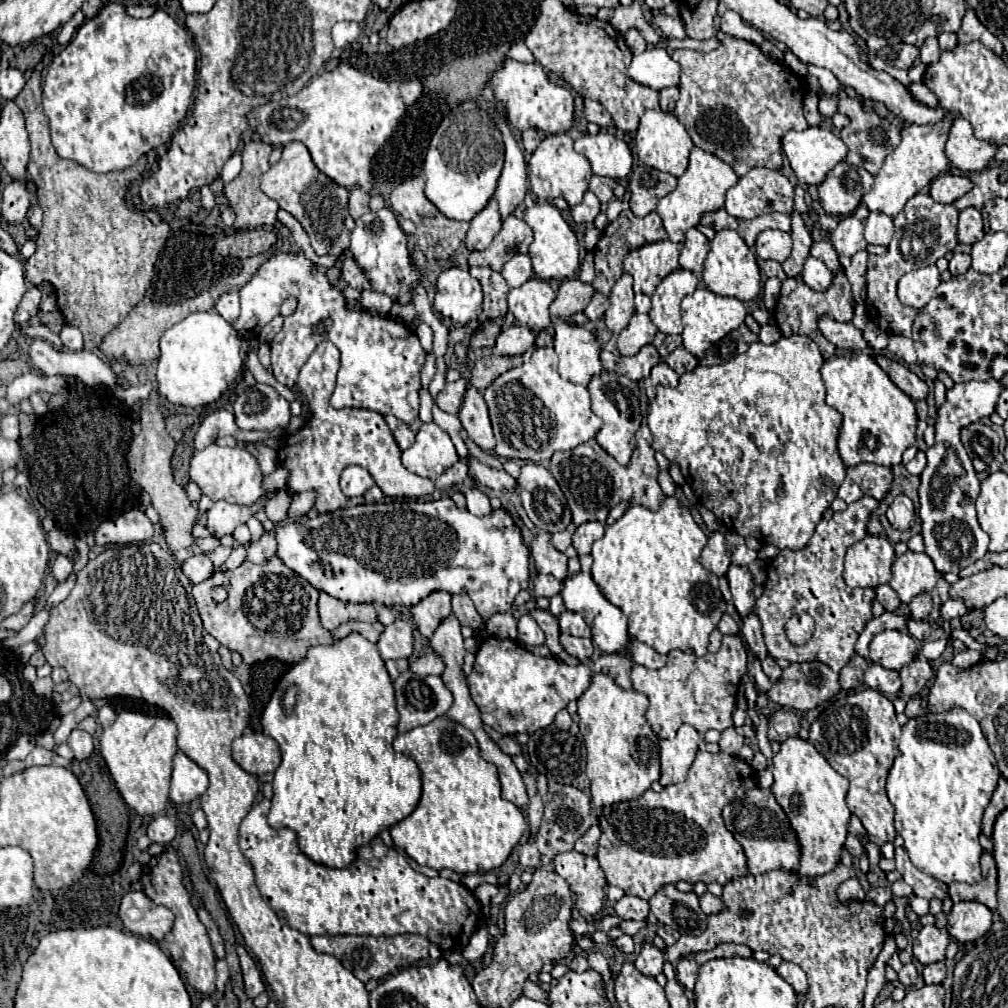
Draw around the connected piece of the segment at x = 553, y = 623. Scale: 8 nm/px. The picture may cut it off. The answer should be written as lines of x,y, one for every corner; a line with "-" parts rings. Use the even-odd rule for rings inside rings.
531,608
527,614
537,620
541,630
545,632
545,645
557,656
563,650
559,644
559,620
549,610
539,610
539,608

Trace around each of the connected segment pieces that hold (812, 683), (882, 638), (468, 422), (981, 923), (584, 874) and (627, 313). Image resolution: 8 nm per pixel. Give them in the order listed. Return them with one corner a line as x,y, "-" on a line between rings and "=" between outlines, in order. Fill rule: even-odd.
803,662
785,668
781,680
769,688
767,696
781,706
805,712
829,700
839,690
839,674
829,666
821,662
=
885,630
871,640
869,650
871,650
869,658
873,662
891,670
901,670
915,658
917,644
915,638
911,638
909,634
897,630
=
469,386
465,396
463,396
463,406
461,406
461,412
459,412
459,420
461,420
463,428
467,430
469,438
477,446
481,446
483,450
493,450
495,438
493,438
493,432
491,432
487,404
483,400
483,394
473,386
=
957,902
947,914
947,930
959,942
981,938
991,928
993,912
981,902
=
565,852
555,856
553,860
555,872
565,878
571,884
571,890
575,892
577,910
581,916
591,918
603,908
603,886
605,886
605,874
597,862
597,858
583,856
579,852
=
625,272
617,282
615,286
611,288
611,294
609,294
609,308
603,316
605,320
605,326
613,332
613,334
619,334
627,324
629,324
629,318
635,314
635,306
633,306
633,278

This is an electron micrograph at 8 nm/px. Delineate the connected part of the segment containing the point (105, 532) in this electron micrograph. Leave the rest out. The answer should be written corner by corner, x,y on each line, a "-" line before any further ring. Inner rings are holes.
133,508
113,520
105,520
95,530
95,542
105,544
129,544
129,542
149,542
153,538
153,524
143,510

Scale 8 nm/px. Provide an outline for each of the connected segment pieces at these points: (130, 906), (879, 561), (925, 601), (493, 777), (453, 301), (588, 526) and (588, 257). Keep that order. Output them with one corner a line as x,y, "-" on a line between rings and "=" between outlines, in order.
129,890
119,906
119,918
125,930
147,940
163,940
173,926
173,912
161,904
153,904
141,890
=
867,534
863,540
847,550
843,578
851,588
875,588
889,582
893,562
893,542
887,536
=
919,594
909,602
909,610
911,610
911,618
913,620
925,620
931,610
933,610
933,598
931,594
=
441,716
425,726
399,734
393,740
393,748
395,752
407,754
417,762
423,780
423,792
417,808
389,830
395,848
407,852
407,856
411,856
419,866
429,866
433,870
449,868
457,874
469,874
469,872
489,872
493,868
499,868
509,858
511,850
523,836
527,824
521,810
513,802
501,800
497,768
495,764
479,756
475,736
455,720
=
451,266
439,274
433,306
441,316
465,324
477,316
481,300
481,286
467,270
=
585,522
573,534
573,546
579,556
591,554
591,546
595,540
601,540
605,526
601,522
=
587,250
583,262
581,262
581,274
579,274
581,282
593,282
595,280
595,270
593,270
593,250

